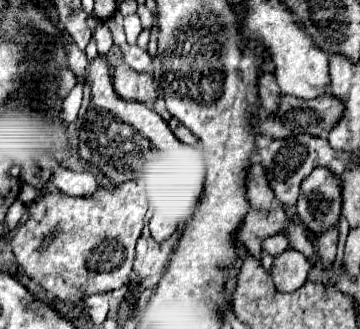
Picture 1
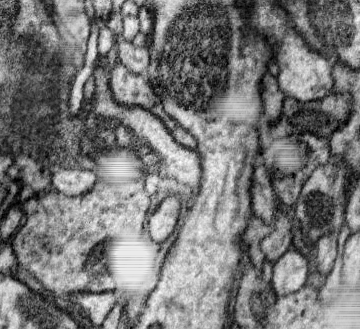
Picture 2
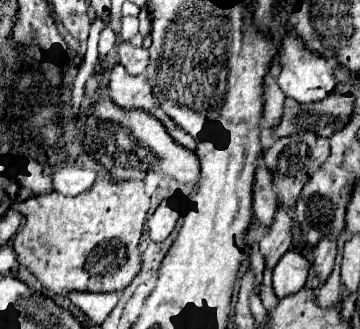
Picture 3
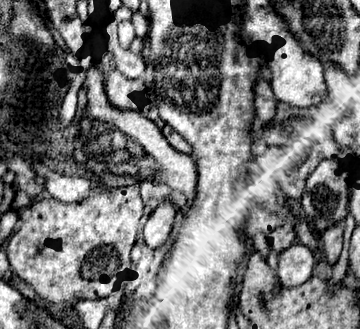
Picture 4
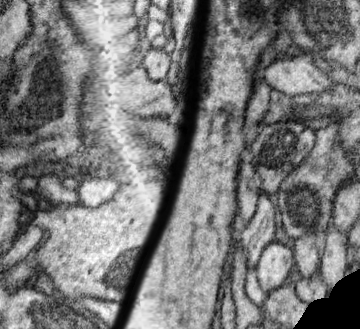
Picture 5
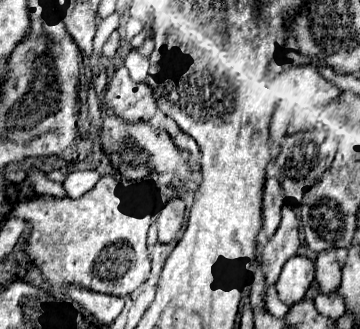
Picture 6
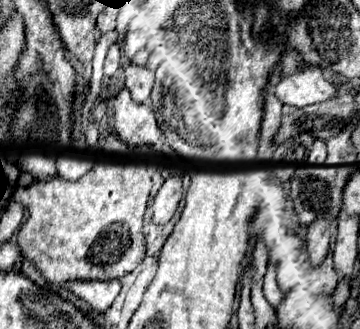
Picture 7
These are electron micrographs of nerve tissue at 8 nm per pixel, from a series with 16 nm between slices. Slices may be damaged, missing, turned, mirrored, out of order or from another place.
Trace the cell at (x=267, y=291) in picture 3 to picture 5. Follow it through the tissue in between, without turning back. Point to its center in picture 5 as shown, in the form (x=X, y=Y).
(x=257, y=296)

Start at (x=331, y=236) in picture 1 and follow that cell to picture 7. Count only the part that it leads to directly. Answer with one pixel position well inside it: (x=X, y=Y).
(x=319, y=235)

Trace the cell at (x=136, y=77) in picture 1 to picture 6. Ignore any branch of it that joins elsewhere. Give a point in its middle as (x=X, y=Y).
(x=134, y=104)

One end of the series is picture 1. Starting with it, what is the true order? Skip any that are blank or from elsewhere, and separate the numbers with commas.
1, 4, 2, 3, 7, 5, 6

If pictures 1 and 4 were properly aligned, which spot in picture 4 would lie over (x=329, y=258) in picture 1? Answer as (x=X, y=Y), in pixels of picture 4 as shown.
(x=335, y=252)

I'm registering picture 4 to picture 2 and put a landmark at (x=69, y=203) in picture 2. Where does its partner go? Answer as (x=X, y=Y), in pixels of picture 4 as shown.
(x=63, y=209)

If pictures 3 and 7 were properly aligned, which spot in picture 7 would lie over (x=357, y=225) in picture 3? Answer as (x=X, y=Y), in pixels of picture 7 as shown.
(x=352, y=204)

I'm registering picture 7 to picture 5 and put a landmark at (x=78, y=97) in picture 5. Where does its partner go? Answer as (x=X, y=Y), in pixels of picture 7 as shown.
(x=72, y=120)

